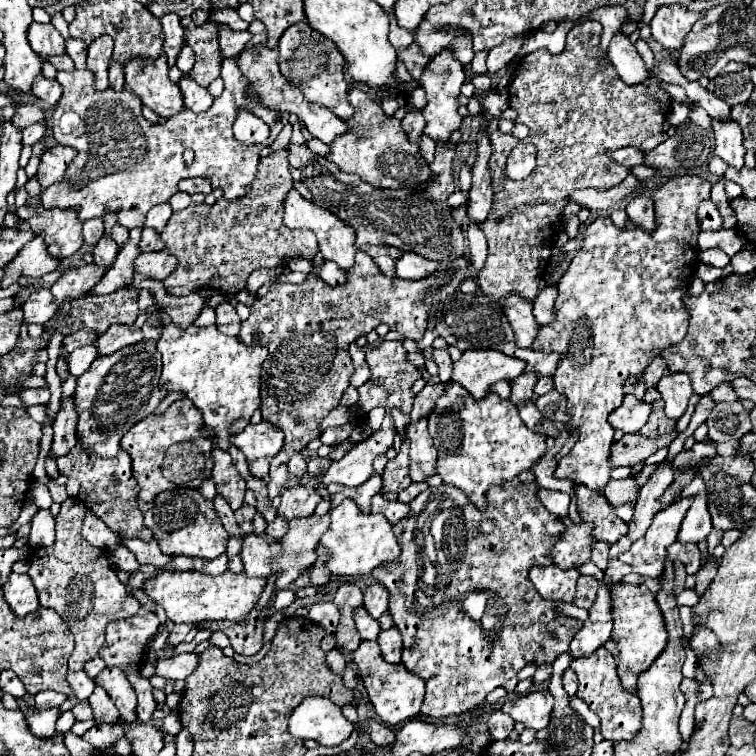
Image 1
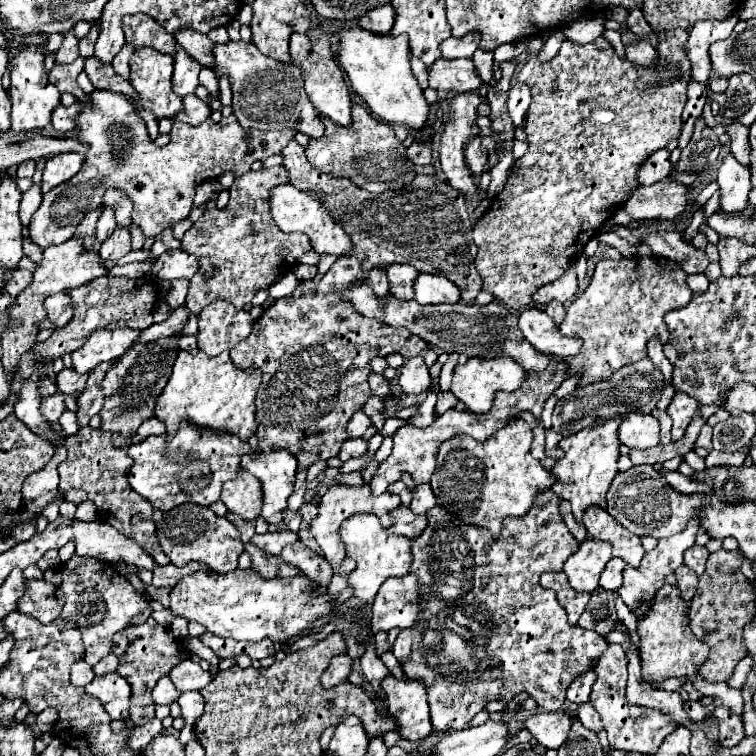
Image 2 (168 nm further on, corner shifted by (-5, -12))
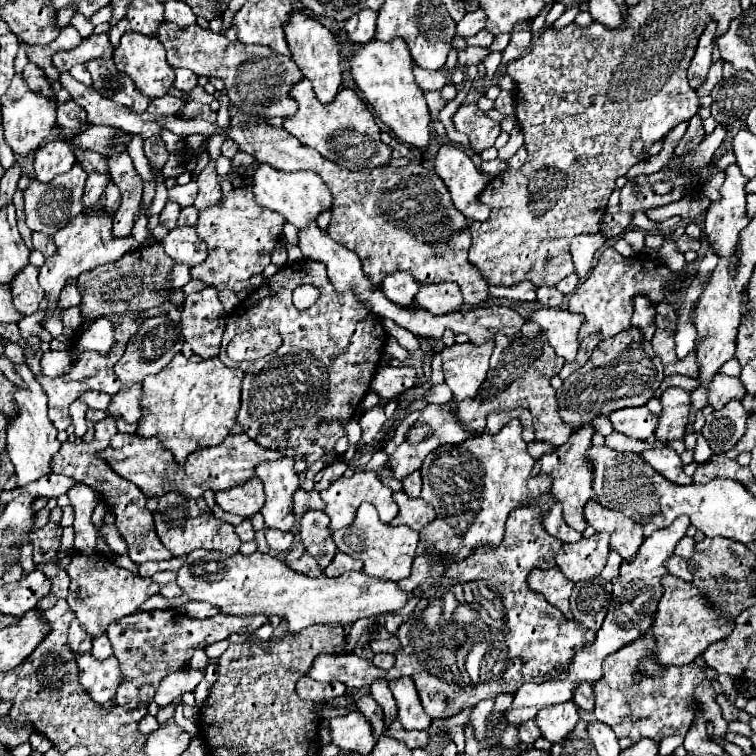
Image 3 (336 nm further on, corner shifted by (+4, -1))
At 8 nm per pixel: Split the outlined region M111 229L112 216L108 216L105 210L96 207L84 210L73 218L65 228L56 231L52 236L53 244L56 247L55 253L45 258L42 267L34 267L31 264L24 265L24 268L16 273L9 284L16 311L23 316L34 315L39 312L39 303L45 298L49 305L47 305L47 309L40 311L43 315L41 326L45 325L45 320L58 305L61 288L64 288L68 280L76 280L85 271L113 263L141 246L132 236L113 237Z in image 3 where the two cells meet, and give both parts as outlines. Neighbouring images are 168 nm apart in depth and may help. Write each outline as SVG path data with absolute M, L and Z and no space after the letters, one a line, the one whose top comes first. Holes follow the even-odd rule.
M96 207L91 210L84 210L73 218L65 228L59 229L53 234L52 241L56 251L50 257L46 257L45 263L38 268L38 283L43 288L44 298L49 304L47 309L40 311L43 315L41 326L45 325L45 320L55 311L61 288L64 288L68 280L76 280L85 271L113 263L141 246L132 236L113 237L111 229L112 216L108 216L105 210Z
M24 265L9 284L13 306L23 316L38 313L39 303L44 298L43 288L38 283L38 273L38 267Z

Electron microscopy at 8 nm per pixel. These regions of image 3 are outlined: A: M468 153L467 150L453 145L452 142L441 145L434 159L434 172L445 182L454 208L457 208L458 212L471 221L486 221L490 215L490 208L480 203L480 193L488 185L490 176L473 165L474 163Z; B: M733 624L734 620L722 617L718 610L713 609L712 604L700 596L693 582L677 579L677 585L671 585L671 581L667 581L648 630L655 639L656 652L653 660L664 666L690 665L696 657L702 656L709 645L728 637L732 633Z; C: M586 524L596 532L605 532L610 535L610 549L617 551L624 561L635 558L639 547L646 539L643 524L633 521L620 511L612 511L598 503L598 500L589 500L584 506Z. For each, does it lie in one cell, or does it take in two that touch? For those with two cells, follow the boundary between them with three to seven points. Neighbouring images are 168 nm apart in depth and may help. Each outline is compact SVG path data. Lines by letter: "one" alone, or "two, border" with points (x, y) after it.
A: one
B: one
C: one

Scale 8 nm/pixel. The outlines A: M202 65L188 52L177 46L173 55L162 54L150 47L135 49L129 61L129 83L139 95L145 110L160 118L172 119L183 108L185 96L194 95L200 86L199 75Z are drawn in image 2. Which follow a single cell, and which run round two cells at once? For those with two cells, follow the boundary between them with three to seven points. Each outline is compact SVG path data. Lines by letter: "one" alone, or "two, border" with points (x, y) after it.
A: two, border (173, 55), (172, 90), (182, 99)

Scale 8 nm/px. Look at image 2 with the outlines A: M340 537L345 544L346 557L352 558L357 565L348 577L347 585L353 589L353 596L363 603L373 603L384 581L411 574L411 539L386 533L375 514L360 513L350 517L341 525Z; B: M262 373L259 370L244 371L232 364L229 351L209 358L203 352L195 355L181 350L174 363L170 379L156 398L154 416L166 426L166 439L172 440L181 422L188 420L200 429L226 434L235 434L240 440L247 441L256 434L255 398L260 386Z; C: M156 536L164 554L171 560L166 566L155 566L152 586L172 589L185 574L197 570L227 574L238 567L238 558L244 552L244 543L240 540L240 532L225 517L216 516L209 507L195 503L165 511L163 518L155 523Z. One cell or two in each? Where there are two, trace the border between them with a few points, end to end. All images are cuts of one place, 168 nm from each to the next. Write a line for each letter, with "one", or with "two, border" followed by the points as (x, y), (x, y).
A: one
B: one
C: two, border (171, 564), (180, 566), (193, 560), (204, 564), (209, 569)

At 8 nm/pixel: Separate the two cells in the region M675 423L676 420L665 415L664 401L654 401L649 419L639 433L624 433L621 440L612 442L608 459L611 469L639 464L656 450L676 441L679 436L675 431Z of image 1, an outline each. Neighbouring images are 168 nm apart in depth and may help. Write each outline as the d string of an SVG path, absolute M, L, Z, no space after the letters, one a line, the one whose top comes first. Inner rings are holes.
M656 400L652 403L652 411L645 425L639 430L639 435L656 440L658 437L669 435L675 431L676 420L669 418L664 412L664 401Z
M676 431L671 432L669 435L658 437L656 440L640 436L639 433L624 433L621 440L612 442L608 459L611 469L618 466L630 467L634 464L639 464L641 460L646 460L656 450L669 446L678 438Z

